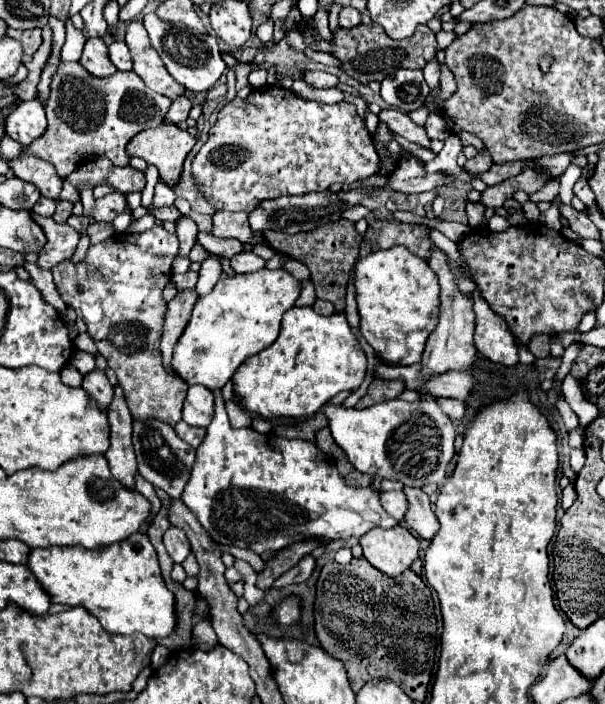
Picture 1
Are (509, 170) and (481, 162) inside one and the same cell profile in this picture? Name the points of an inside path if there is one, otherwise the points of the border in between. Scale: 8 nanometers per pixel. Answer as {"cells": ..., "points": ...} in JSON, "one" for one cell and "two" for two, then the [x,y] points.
{"cells":"two","points":[[476,176],[477,174],[483,174],[483,172],[487,172],[487,170],[491,168],[491,166],[494,163]]}

